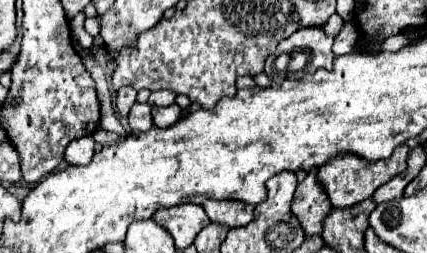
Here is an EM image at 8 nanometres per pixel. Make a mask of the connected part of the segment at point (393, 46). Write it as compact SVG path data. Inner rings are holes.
M397 34L397 36L389 36L389 38L385 38L383 42L381 42L381 50L383 52L397 52L399 48L403 48L405 44L409 44L411 40L409 38L405 38L403 34Z

